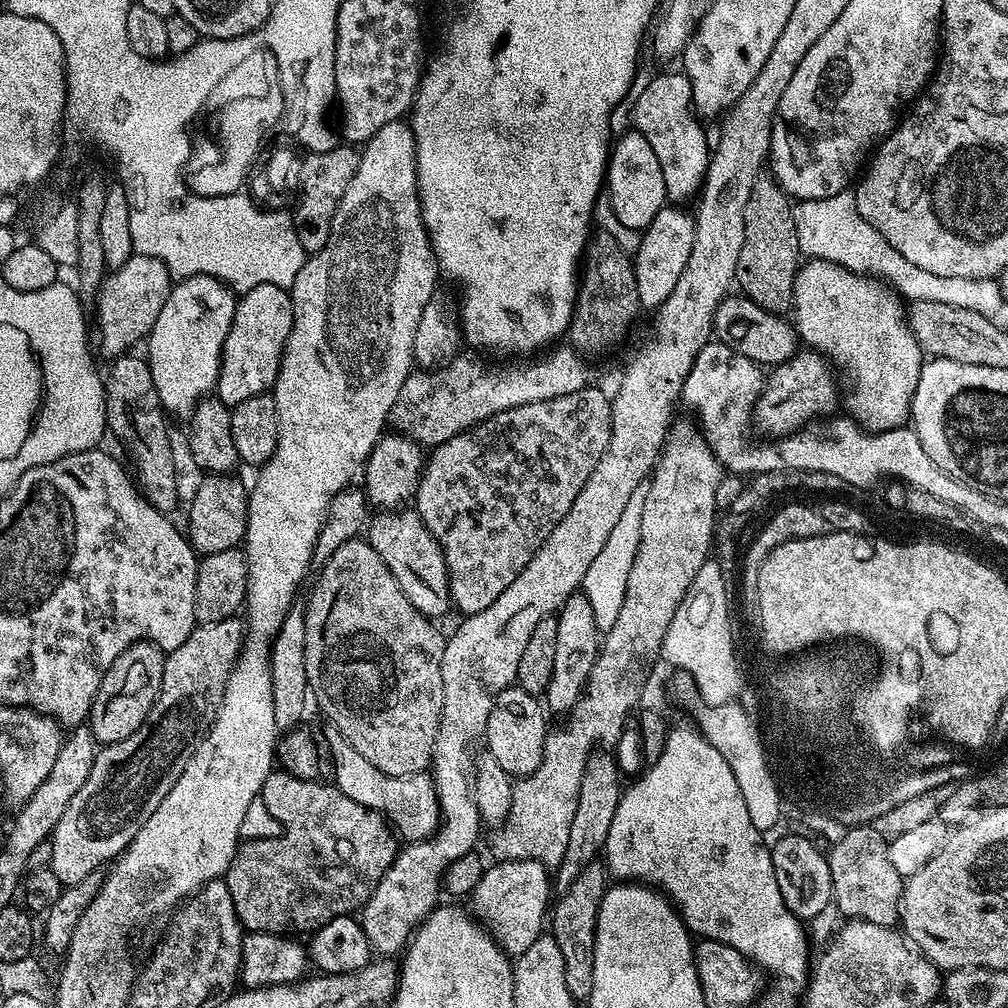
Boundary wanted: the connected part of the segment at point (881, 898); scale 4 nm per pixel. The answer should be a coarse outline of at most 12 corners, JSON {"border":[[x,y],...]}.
{"border":[[876,826],[826,852],[844,918],[893,927],[902,878]]}

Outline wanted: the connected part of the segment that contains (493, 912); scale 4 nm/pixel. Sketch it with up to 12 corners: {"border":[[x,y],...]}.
{"border":[[485,867],[470,912],[515,958],[545,931],[550,872]]}

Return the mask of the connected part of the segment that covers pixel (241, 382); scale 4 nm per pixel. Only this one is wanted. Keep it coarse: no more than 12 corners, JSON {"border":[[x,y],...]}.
{"border":[[273,284],[237,299],[215,399],[275,385],[292,294]]}

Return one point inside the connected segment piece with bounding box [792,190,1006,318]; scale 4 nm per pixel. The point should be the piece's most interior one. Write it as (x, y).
(830, 228)

